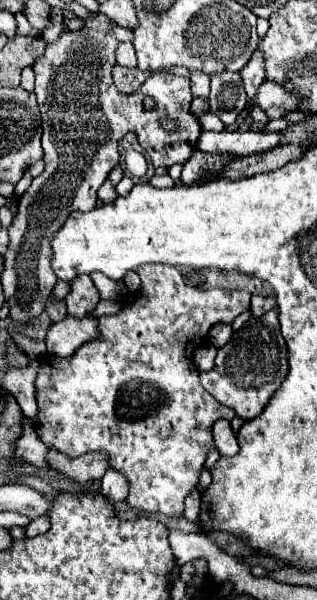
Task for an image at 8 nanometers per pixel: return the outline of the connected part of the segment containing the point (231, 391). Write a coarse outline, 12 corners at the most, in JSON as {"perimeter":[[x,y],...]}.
{"perimeter":[[271,309],[219,349],[203,387],[245,421],[289,371]]}

